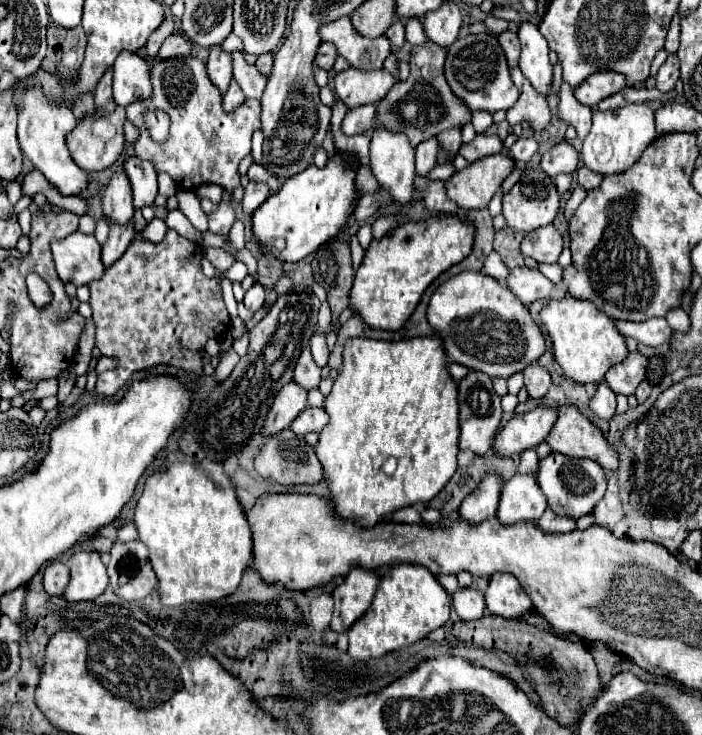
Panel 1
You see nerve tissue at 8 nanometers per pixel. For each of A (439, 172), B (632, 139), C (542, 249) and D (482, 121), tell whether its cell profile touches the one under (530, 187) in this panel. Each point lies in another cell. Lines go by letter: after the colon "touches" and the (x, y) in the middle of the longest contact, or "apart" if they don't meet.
A: apart
B: apart
C: touches (537, 228)
D: apart

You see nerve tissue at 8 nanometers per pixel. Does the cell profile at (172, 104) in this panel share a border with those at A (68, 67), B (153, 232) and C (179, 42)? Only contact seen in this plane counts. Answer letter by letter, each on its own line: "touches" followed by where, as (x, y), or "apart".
A: apart
B: apart
C: touches (174, 56)

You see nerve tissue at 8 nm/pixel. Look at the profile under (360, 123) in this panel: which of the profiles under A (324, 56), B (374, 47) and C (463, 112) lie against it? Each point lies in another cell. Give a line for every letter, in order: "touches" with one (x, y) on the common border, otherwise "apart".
A: apart
B: apart
C: touches (373, 116)

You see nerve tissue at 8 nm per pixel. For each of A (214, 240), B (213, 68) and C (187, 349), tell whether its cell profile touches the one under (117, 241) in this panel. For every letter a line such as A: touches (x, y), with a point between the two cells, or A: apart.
A: apart
B: apart
C: touches (121, 256)

